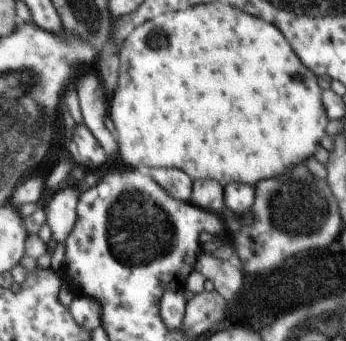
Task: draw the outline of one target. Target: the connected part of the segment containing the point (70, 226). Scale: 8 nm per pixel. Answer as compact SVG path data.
M68 187L56 193L46 212L58 243L65 243L75 231L79 219L79 204L82 193L76 187Z

